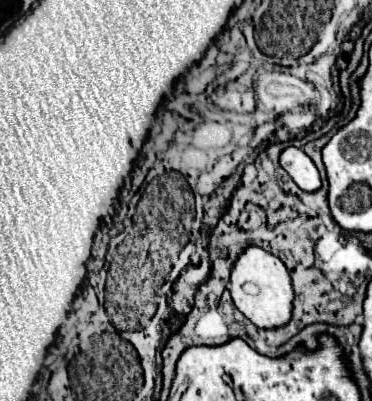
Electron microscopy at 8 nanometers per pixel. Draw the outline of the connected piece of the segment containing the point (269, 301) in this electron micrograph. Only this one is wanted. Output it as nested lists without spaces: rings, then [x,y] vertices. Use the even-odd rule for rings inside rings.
[[[249,246],[239,256],[239,260],[235,262],[233,272],[231,272],[231,288],[229,290],[231,290],[237,310],[245,318],[249,318],[257,328],[263,328],[263,330],[283,328],[291,322],[295,294],[293,294],[289,270],[277,256],[265,252],[263,248]]]

